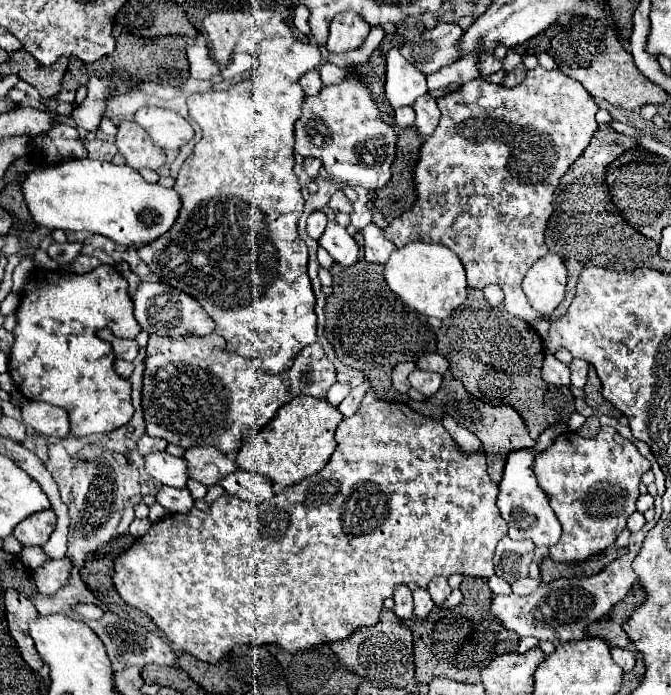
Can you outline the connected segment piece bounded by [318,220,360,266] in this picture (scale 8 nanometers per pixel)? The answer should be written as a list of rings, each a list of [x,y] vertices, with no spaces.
[[[330,220],[324,234],[320,236],[318,244],[342,266],[350,266],[358,260],[358,244],[356,240],[346,232],[344,226]]]

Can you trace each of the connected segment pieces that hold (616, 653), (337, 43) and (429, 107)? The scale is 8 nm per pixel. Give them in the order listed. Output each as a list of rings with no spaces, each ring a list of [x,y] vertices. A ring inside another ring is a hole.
[[[612,648],[612,658],[616,664],[620,664],[620,668],[624,672],[630,672],[634,668],[634,652],[626,650],[626,648]]]
[[[340,12],[332,18],[328,52],[346,52],[358,48],[370,32],[370,24],[356,12]]]
[[[424,94],[412,104],[412,108],[416,110],[416,124],[414,124],[416,130],[420,130],[422,138],[430,136],[436,130],[436,124],[440,118],[440,110],[436,106],[436,100],[430,94]]]

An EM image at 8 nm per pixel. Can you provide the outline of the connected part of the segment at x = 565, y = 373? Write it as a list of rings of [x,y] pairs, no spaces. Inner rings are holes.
[[[546,354],[542,364],[542,378],[546,384],[554,386],[568,386],[570,384],[570,368],[562,364],[554,354]]]

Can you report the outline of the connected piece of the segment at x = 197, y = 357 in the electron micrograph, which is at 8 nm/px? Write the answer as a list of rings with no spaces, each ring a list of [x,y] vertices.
[[[218,334],[208,336],[150,336],[148,340],[148,358],[146,358],[146,372],[144,372],[144,420],[148,436],[164,438],[170,444],[178,444],[182,448],[192,446],[214,446],[224,454],[236,452],[254,432],[264,428],[280,406],[290,402],[296,396],[316,396],[324,398],[328,388],[336,383],[337,371],[334,364],[326,358],[322,346],[318,342],[306,346],[296,356],[290,370],[282,374],[264,374],[254,362],[248,358],[240,358],[240,354],[232,354],[224,346],[224,338]]]

